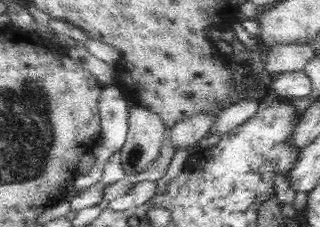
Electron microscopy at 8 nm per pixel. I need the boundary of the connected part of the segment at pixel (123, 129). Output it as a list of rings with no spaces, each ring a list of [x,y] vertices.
[[[113,85],[107,86],[103,92],[102,100],[99,102],[100,143],[91,150],[91,154],[97,159],[95,167],[89,172],[89,175],[79,175],[69,184],[65,202],[71,202],[77,192],[81,192],[99,181],[107,158],[113,152],[120,152],[128,131],[126,102],[121,91]]]

